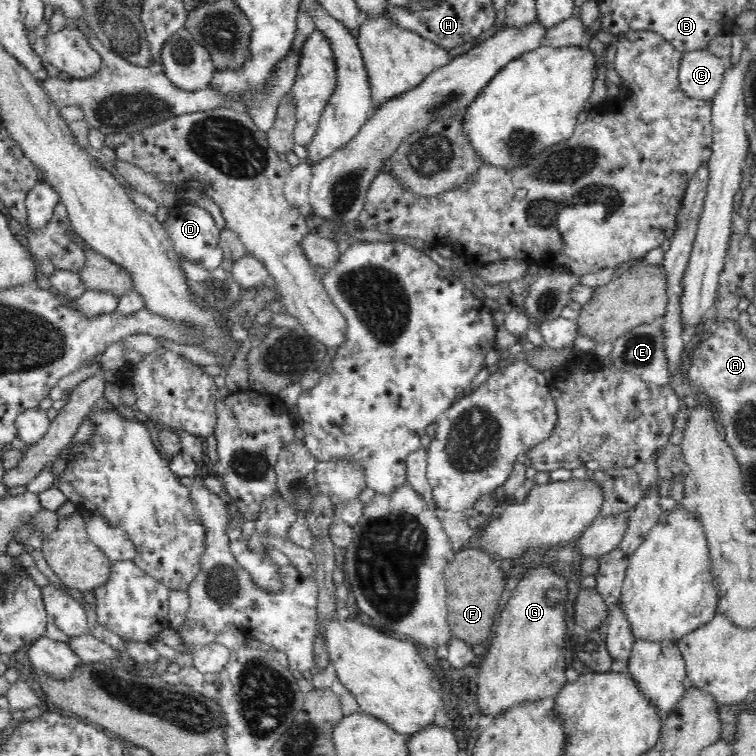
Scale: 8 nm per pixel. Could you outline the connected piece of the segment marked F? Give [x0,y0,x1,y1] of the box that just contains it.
[443,545,506,646]

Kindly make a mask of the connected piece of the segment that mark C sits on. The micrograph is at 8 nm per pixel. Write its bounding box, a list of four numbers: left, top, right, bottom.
[679,49,727,99]

